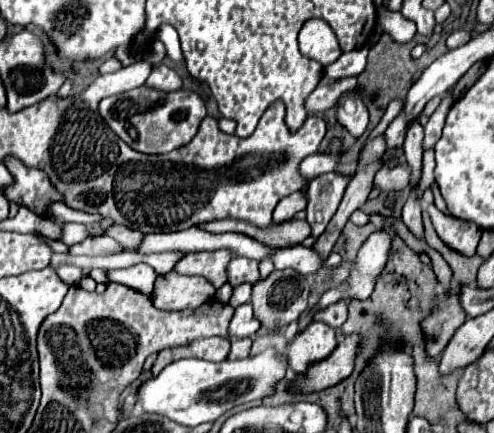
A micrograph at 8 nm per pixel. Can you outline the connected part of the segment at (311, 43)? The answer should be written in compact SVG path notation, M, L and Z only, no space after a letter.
M310 19L304 23L298 35L298 45L302 55L322 63L324 67L334 63L342 55L336 35L328 27L328 23L322 19Z

